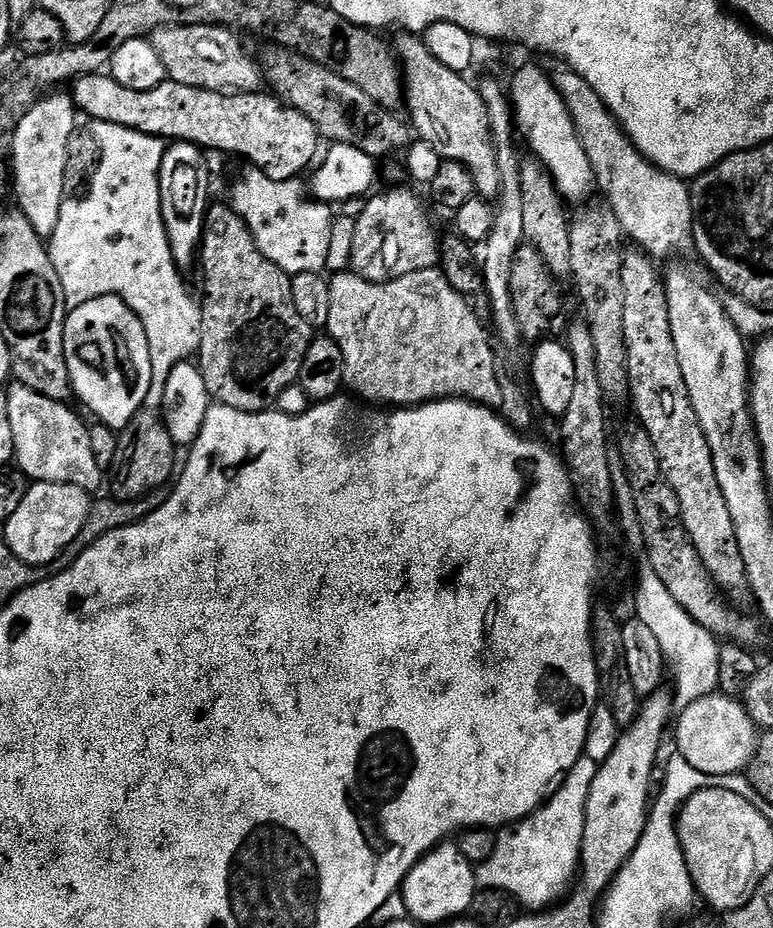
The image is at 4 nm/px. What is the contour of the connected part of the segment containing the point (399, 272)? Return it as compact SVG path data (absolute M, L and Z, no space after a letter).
M396 186L393 192L365 199L364 209L352 232L351 271L370 282L381 284L418 270L435 268L440 263L441 233L436 233L432 216L420 205L419 198L400 187L404 186Z

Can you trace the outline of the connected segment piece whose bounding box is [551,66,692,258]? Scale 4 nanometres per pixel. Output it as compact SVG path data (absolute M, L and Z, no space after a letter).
M560 66L557 72L551 73L552 85L562 94L562 102L566 102L566 110L576 127L578 138L582 142L582 150L586 150L586 158L592 167L592 178L597 189L604 191L603 199L614 210L620 223L621 233L629 241L633 240L637 249L643 250L653 258L668 256L675 248L689 247L692 244L692 193L689 185L681 177L663 172L656 164L652 164L634 146L634 142L622 130L622 126L612 117L608 107L594 94L590 82L582 78L572 68Z

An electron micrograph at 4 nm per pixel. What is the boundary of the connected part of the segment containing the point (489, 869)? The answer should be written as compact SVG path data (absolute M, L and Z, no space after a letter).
M585 754L580 757L579 762L569 770L567 776L559 781L555 791L532 815L524 817L497 835L497 846L493 856L476 868L476 883L481 889L505 893L515 898L521 905L524 903L528 907L525 909L544 910L555 905L573 887L580 866L580 851L586 826L586 802L598 767L597 761L592 761L590 756Z

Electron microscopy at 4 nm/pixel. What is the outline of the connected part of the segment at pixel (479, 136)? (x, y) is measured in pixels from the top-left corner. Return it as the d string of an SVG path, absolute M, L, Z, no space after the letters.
M400 34L394 41L394 53L402 69L403 99L415 135L417 132L419 139L432 147L442 160L462 162L474 178L476 195L489 202L495 201L500 194L498 158L496 144L492 141L490 118L479 87L471 84L467 75L438 62L419 35Z

